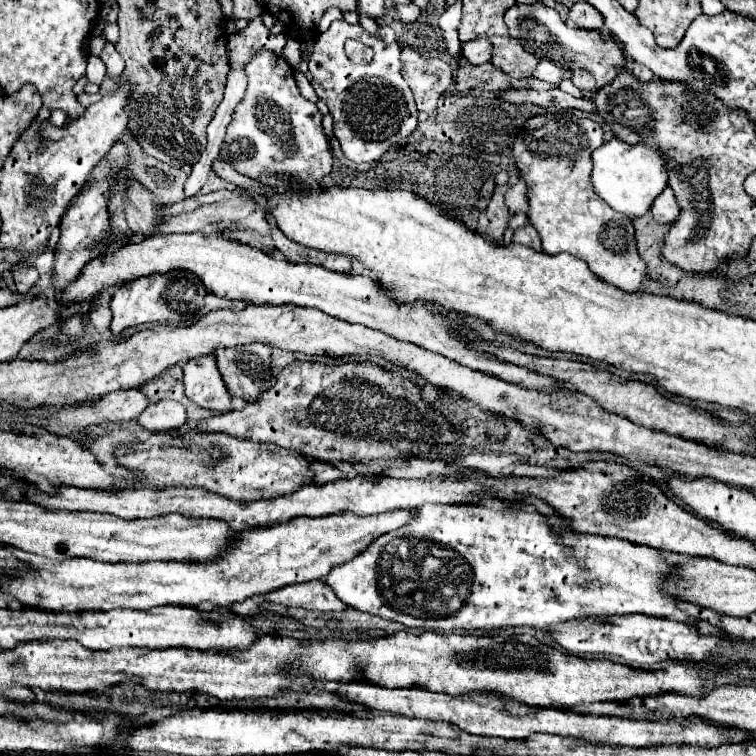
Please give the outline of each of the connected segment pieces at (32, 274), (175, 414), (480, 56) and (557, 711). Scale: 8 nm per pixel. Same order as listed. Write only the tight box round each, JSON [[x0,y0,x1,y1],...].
[[13,266,39,294],[137,400,187,432],[463,38,493,64],[337,684,749,746]]

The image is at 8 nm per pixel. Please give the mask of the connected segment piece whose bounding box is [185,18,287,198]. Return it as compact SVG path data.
M261 18L251 20L251 22L247 24L247 28L243 28L243 30L239 30L239 32L235 32L235 34L231 34L231 36L229 36L229 40L227 40L229 76L227 76L225 98L223 98L223 102L221 102L221 104L219 104L219 108L217 108L215 120L211 120L211 124L209 124L209 128L207 128L207 134L209 134L207 148L203 150L203 154L201 154L199 162L193 166L193 172L191 172L191 176L187 178L187 182L185 182L185 196L187 196L187 198L195 196L195 194L203 188L203 184L205 184L205 182L207 182L207 178L209 178L211 164L213 164L213 162L217 160L217 156L219 156L219 150L221 150L221 144L223 144L223 138L225 138L225 128L227 128L227 124L231 122L231 114L233 114L235 106L241 102L241 98L243 98L243 94L245 94L245 90L247 90L245 64L247 64L249 60L253 60L253 58L257 56L257 52L259 52L259 50L273 50L273 52L283 50L283 48L285 48L285 42L287 42L287 38L285 38L285 36L279 36L279 34L277 34L277 36L273 36L273 34L269 32L269 28L265 28L265 26L263 26Z

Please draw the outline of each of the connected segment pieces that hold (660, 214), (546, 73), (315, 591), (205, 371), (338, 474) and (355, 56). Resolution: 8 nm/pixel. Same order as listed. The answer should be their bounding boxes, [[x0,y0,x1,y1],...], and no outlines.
[[651,186,679,224],[532,59,573,83],[267,580,347,612],[183,356,235,410],[311,462,349,484],[345,40,373,64]]

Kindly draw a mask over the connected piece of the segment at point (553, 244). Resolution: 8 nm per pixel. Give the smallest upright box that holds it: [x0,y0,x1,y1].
[513,114,649,292]

